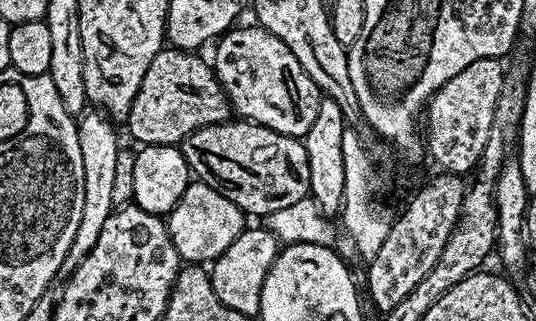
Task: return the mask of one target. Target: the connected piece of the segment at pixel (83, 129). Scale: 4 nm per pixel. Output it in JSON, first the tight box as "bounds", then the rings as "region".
{"bounds":[61,110,122,274],"region":[[[89,110],[77,120],[79,134],[79,150],[83,154],[83,218],[79,218],[79,230],[75,230],[75,242],[71,242],[71,250],[67,250],[65,260],[61,263],[61,272],[68,274],[76,270],[91,254],[95,242],[99,242],[99,234],[103,231],[103,222],[115,210],[115,161],[119,159],[122,149],[117,145],[117,132],[114,121],[104,111]]]}

